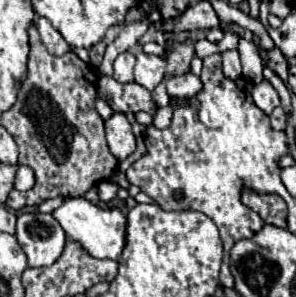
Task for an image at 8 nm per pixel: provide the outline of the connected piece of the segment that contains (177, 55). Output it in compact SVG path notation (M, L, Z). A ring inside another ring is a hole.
M186 41L186 43L182 43L182 45L178 45L178 43L168 43L166 47L170 49L166 73L168 73L168 75L186 75L186 73L190 71L190 61L192 61L192 57L194 57L192 41Z

